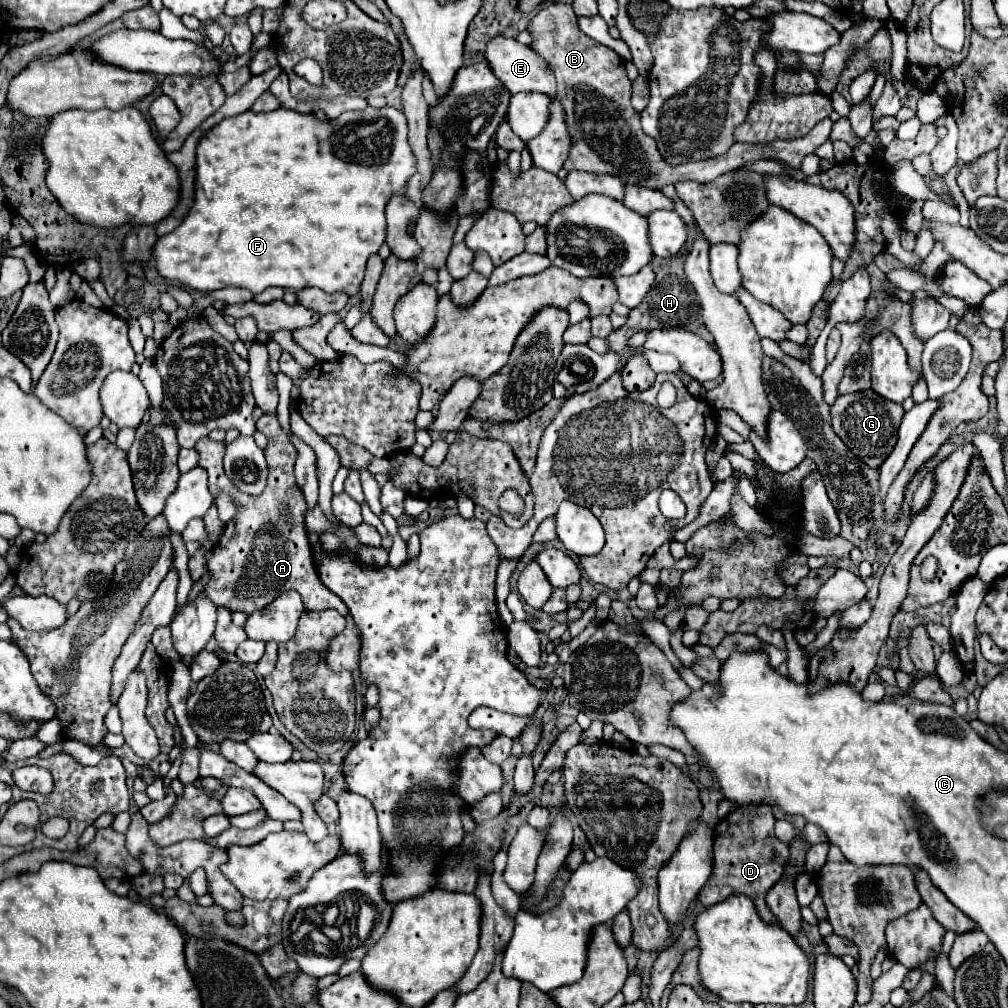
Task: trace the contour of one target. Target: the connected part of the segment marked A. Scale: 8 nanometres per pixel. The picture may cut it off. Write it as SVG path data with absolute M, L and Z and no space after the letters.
M275 413L263 415L257 421L257 427L269 439L269 445L265 449L265 457L269 463L269 479L261 495L245 495L227 479L223 471L225 443L217 443L217 441L211 441L209 437L203 437L195 445L195 451L199 453L199 467L203 467L209 475L209 491L213 495L217 495L219 491L227 491L237 499L241 507L239 515L225 525L225 533L221 541L209 553L211 579L205 585L203 593L217 607L227 607L229 611L243 611L247 615L267 607L277 595L289 589L295 589L303 597L305 609L309 611L337 609L341 615L345 615L347 627L339 637L331 641L327 665L331 665L335 671L343 671L343 669L353 671L359 667L359 631L353 625L353 619L349 617L345 603L337 595L333 595L327 587L323 587L317 575L311 545L307 535L303 533L305 499L293 475L297 451L289 439L289 433L281 429Z

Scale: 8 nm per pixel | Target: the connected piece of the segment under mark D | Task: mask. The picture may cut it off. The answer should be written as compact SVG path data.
M739 807L715 825L713 875L699 893L699 901L705 907L721 903L731 895L743 893L755 903L761 919L765 923L773 923L773 915L767 909L765 895L783 877L785 865L789 863L789 845L775 837L773 823L775 817L771 813L771 807L755 807L755 811L743 811L743 807Z

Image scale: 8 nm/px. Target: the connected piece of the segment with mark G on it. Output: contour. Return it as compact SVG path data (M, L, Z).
M857 391L851 395L839 395L837 401L831 405L831 419L833 429L841 437L841 441L869 467L879 467L883 459L893 451L897 443L897 429L903 417L903 407L899 403L891 403L879 397L875 391Z

